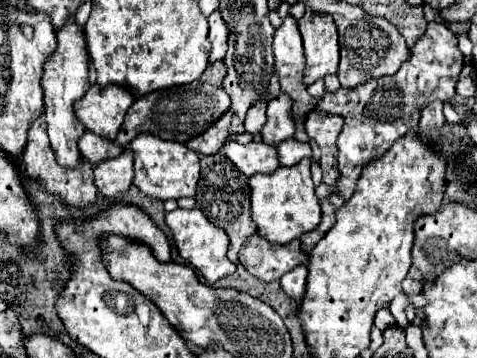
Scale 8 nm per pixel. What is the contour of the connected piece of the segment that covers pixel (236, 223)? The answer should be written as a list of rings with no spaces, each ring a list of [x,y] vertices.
[[[222,154],[214,156],[202,156],[202,176],[198,184],[198,194],[196,194],[198,208],[204,212],[204,216],[218,228],[222,228],[228,238],[230,238],[230,250],[228,258],[238,264],[238,252],[242,244],[256,232],[256,224],[250,218],[250,186],[248,178]]]

